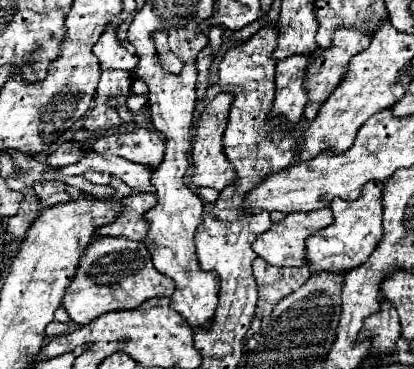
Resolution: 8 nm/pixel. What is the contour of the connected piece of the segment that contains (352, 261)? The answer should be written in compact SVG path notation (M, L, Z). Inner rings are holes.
M371 181L365 185L363 197L359 197L355 201L339 201L339 199L331 201L331 209L333 209L333 217L335 217L333 225L321 229L317 235L307 239L307 253L309 253L307 267L313 273L323 271L323 269L341 273L341 271L349 271L349 269L361 265L363 261L367 261L367 257L375 251L375 247L379 245L379 241L383 237L381 191L383 191L383 183Z

